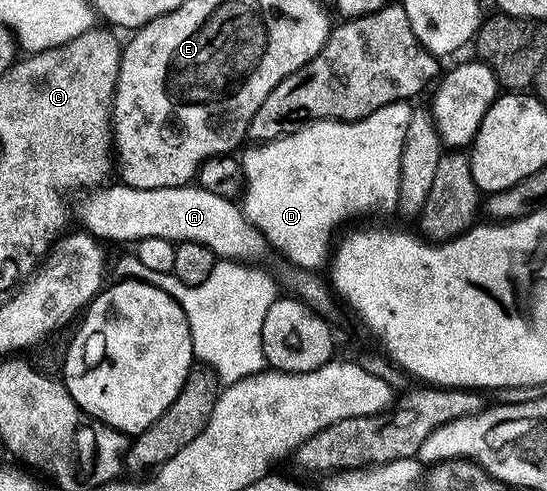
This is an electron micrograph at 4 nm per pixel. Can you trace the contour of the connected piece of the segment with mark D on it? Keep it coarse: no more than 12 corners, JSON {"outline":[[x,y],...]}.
{"outline":[[412,109],[312,120],[241,158],[241,209],[300,269],[398,201]]}

